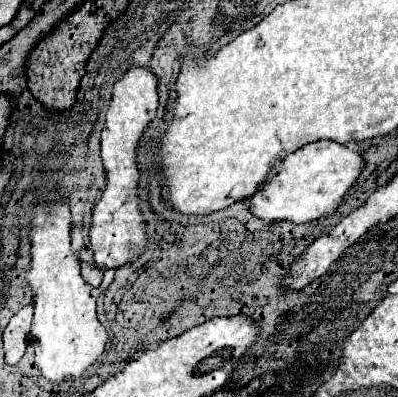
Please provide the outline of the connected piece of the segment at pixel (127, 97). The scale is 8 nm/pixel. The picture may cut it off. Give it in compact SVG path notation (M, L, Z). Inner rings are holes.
M128 67L126 73L114 83L112 99L106 109L106 121L100 137L100 153L106 169L106 189L102 199L96 203L90 223L90 247L94 251L94 265L116 269L124 263L134 261L146 247L146 233L142 213L138 211L136 197L136 143L146 125L152 121L158 107L156 75L146 67Z

